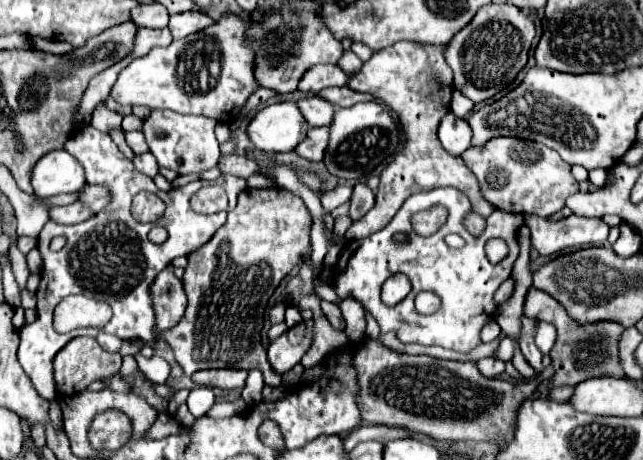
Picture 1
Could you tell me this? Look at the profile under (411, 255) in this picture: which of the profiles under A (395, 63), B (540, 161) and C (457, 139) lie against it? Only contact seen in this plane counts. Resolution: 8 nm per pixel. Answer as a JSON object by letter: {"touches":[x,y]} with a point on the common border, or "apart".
{"A":{"touches":[407,199]},"B":{"touches":[510,211]},"C":"apart"}

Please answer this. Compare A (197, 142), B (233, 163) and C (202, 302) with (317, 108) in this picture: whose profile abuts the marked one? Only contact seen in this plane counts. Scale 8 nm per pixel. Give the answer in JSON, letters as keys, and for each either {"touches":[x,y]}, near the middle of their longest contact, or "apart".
{"A":"apart","B":"apart","C":"apart"}

